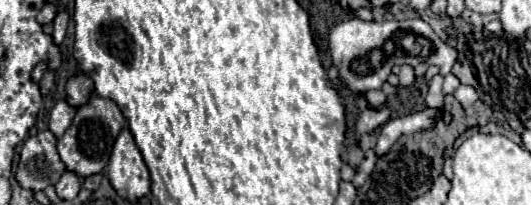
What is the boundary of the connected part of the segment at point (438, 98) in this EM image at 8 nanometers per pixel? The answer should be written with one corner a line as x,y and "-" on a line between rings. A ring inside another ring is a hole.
435,75
429,81
429,93
425,97
425,101
427,101
429,107
437,107
437,109
443,107
443,91
441,91
441,85
443,85
443,75

